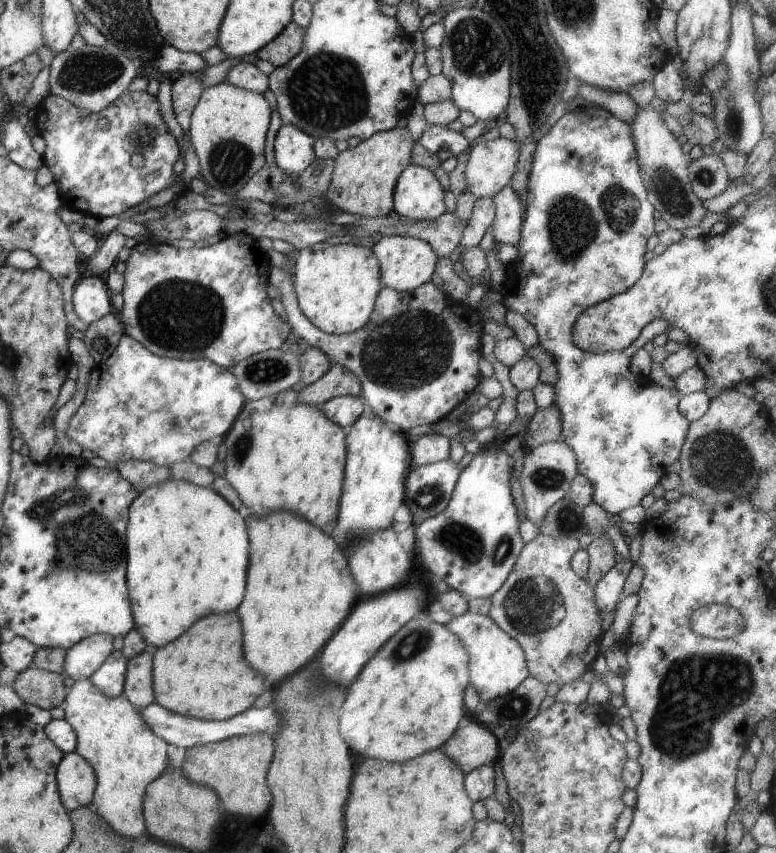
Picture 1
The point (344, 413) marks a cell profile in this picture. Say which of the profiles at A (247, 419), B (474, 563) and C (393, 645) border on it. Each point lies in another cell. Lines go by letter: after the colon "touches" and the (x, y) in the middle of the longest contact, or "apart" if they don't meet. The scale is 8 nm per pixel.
A: touches (330, 420)
B: apart
C: apart

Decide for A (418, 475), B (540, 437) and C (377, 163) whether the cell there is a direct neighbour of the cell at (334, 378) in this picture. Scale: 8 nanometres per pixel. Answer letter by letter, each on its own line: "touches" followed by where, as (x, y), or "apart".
A: apart
B: apart
C: apart

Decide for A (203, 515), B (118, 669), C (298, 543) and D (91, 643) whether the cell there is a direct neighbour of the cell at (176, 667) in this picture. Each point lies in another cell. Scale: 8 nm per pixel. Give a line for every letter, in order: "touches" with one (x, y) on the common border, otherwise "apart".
A: touches (192, 624)
B: apart
C: touches (243, 653)
D: apart

